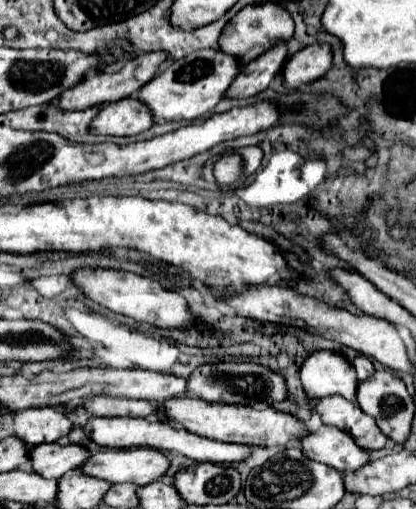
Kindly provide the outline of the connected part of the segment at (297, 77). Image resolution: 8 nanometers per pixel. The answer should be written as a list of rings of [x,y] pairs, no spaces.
[[[327,43],[307,45],[285,61],[283,71],[281,71],[283,85],[287,89],[297,89],[305,83],[319,79],[319,75],[327,73],[331,69],[331,65],[333,65],[331,45],[327,45]]]

